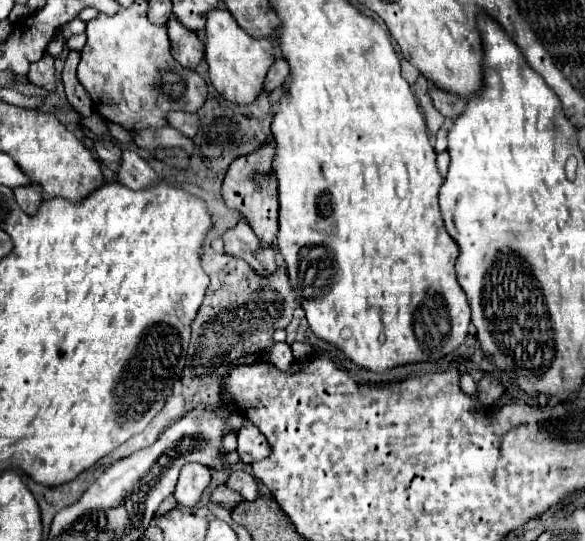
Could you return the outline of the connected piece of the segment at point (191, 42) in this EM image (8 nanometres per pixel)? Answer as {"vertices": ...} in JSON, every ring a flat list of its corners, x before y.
{"vertices":[[175,18,167,22,167,30,169,30,173,58,181,66,187,66,193,70,203,60,203,40,199,40,199,36,193,30,185,28]]}

